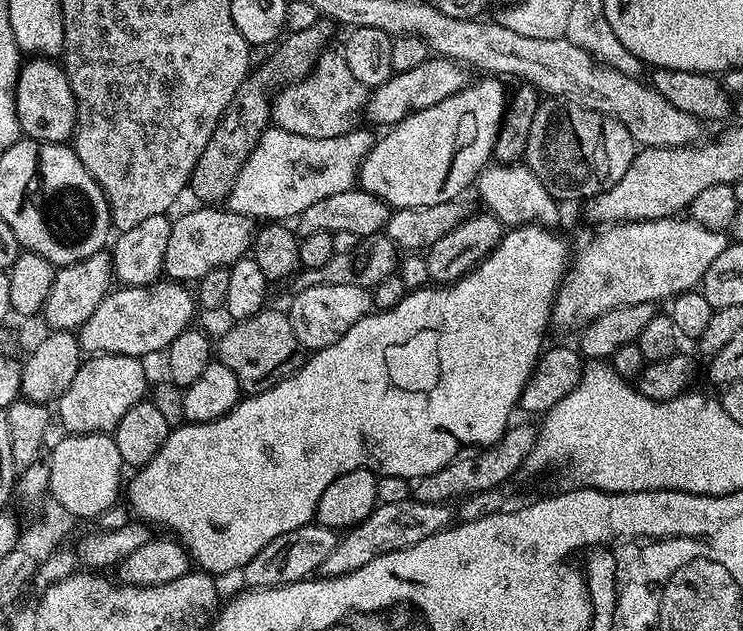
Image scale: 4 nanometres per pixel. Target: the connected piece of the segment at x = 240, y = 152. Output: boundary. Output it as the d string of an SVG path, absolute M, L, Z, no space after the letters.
M320 16L309 28L288 32L273 47L274 52L243 80L242 86L231 98L222 118L215 126L214 134L210 134L210 142L206 142L206 150L202 150L202 158L198 158L192 171L190 192L200 199L197 201L208 206L227 201L238 170L242 170L246 158L250 158L250 154L258 146L258 138L262 138L265 129L269 127L274 95L280 88L304 79L312 71L317 57L329 45L327 43L334 31L334 23Z

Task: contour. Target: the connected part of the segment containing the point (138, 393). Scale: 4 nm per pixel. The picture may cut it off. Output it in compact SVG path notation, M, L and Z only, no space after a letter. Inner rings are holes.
M92 354L81 363L78 374L70 386L58 397L60 404L60 416L58 412L58 424L64 427L63 431L68 434L90 434L91 432L115 433L118 422L122 422L122 414L130 410L139 400L145 399L150 388L148 372L144 369L145 361L139 356L127 356L126 354Z

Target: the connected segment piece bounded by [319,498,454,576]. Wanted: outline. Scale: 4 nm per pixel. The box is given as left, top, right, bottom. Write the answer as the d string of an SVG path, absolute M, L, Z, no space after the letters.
M409 498L406 502L377 503L375 510L362 523L355 524L352 528L347 529L337 539L334 550L330 550L330 554L322 562L319 575L341 576L342 574L350 574L354 570L359 570L361 566L366 566L366 562L374 562L374 558L378 558L382 552L406 550L410 546L422 542L422 538L430 538L434 534L438 534L444 528L449 527L453 520L453 509L447 503L435 504L434 502L422 502L413 498Z

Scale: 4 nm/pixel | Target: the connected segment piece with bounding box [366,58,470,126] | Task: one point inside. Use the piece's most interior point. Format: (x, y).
(433, 80)

